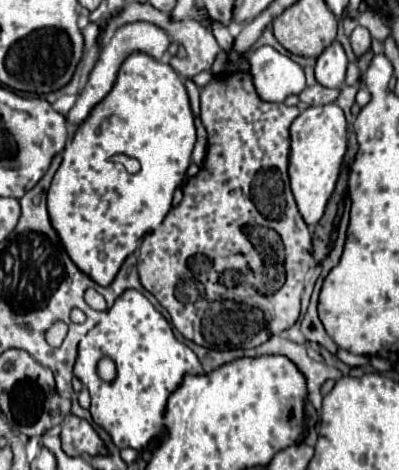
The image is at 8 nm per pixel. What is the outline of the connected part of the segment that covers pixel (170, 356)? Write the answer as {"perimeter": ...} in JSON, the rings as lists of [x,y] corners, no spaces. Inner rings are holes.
{"perimeter":[[[136,289],[124,291],[102,321],[82,337],[74,365],[74,375],[90,391],[94,423],[110,435],[118,449],[132,447],[138,451],[162,433],[166,399],[186,373],[202,373],[196,353],[174,337],[166,317]],[[102,355],[112,357],[116,363],[118,375],[112,383],[102,381],[96,373]]]}

